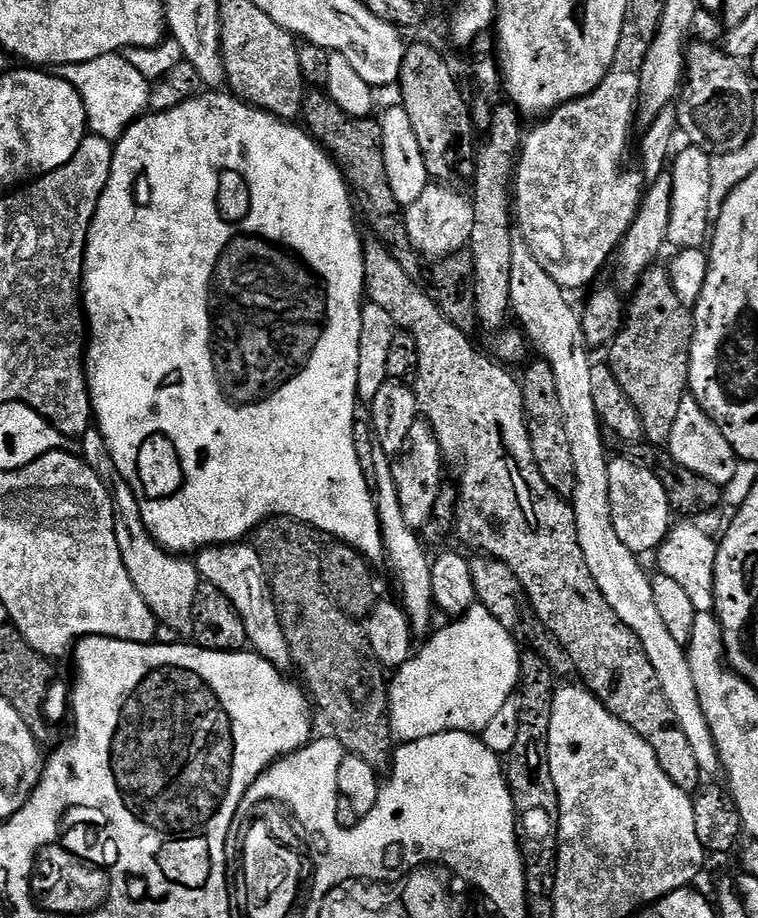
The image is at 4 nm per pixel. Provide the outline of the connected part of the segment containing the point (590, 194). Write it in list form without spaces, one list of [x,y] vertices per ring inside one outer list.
[[[613,70],[608,73],[608,76],[606,79],[604,79],[603,82],[601,82],[600,85],[592,93],[590,93],[588,96],[583,96],[582,98],[578,98],[577,100],[571,100],[569,104],[562,104],[559,108],[556,109],[555,112],[551,113],[547,117],[546,122],[548,124],[544,124],[541,126],[540,129],[537,130],[536,133],[533,134],[532,137],[530,135],[523,141],[522,147],[519,150],[518,153],[518,163],[515,165],[515,175],[514,175],[514,204],[515,207],[518,209],[518,228],[520,231],[520,228],[524,233],[522,233],[523,239],[527,241],[527,244],[529,248],[531,249],[531,252],[533,255],[537,257],[537,259],[540,260],[540,264],[542,267],[544,267],[544,270],[547,274],[549,274],[550,278],[554,280],[554,282],[557,283],[558,287],[562,288],[563,290],[570,290],[570,288],[580,288],[583,286],[583,284],[588,284],[591,282],[592,279],[595,278],[596,275],[599,274],[600,271],[604,268],[604,263],[607,262],[608,259],[613,259],[614,253],[619,249],[621,240],[624,239],[624,236],[628,233],[630,230],[630,226],[634,222],[634,218],[636,217],[637,212],[640,211],[640,206],[642,203],[642,188],[640,190],[640,186],[642,187],[642,180],[639,175],[635,172],[627,172],[626,169],[624,169],[624,159],[628,156],[628,139],[632,136],[632,123],[635,125],[638,120],[638,101],[640,98],[640,77],[637,75],[635,71],[632,72],[619,72],[619,70]]]

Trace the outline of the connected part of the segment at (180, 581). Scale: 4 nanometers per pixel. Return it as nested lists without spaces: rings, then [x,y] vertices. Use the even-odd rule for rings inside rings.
[[[119,478],[114,482],[110,491],[115,506],[116,537],[131,581],[146,598],[146,604],[163,627],[166,625],[180,634],[191,635],[195,624],[197,591],[202,583],[200,572],[193,561],[169,552],[153,539],[142,522],[141,508],[129,484]]]

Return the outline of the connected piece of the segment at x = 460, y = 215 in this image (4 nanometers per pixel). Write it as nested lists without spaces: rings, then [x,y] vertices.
[[[439,182],[429,183],[426,190],[418,197],[418,202],[404,208],[406,234],[410,242],[429,258],[453,256],[469,247],[474,229],[474,204],[466,195],[455,192],[455,187],[445,186]]]

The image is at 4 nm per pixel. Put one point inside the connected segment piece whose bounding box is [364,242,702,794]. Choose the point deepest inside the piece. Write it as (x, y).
(505, 509)

